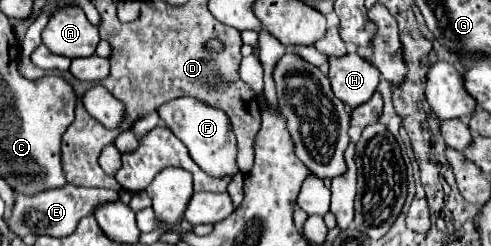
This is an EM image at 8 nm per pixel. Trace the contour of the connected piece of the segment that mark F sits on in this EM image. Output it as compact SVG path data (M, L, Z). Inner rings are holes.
M177 98L169 104L163 104L159 116L165 122L165 126L173 130L173 134L187 146L193 162L203 172L207 172L213 178L235 176L239 172L237 162L235 162L237 142L235 142L235 136L231 132L231 124L225 112L221 112L219 108L201 104L199 100L193 100L193 98Z

